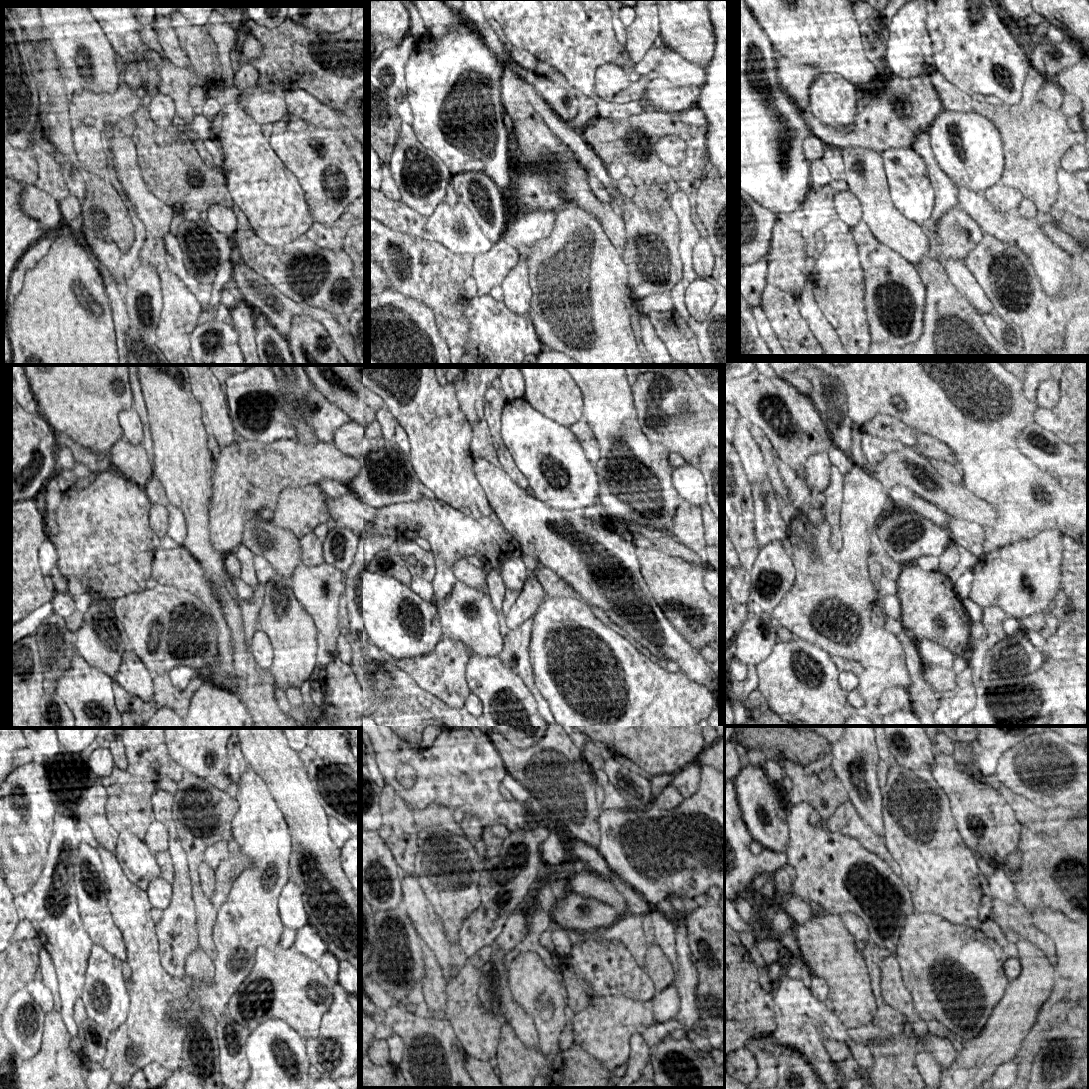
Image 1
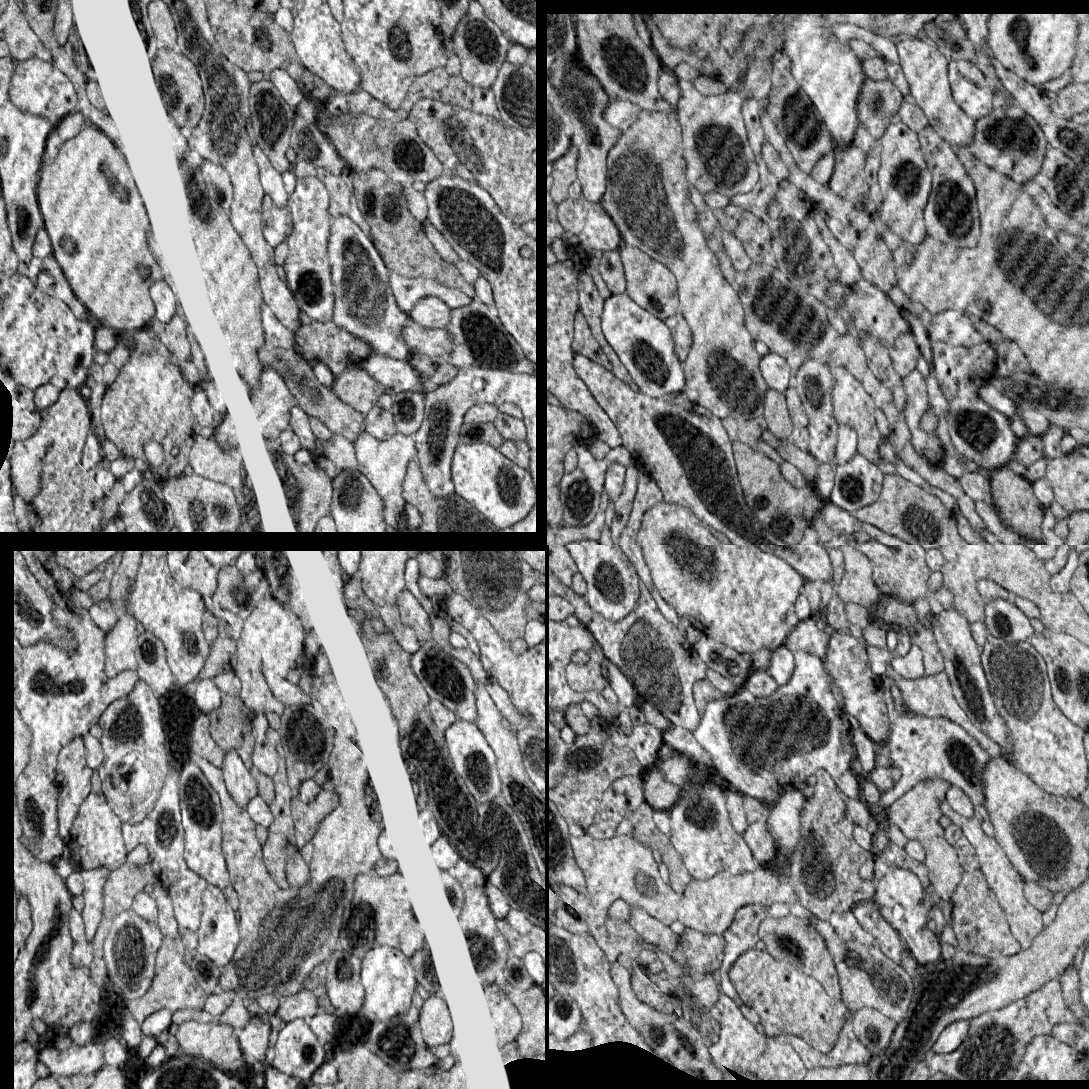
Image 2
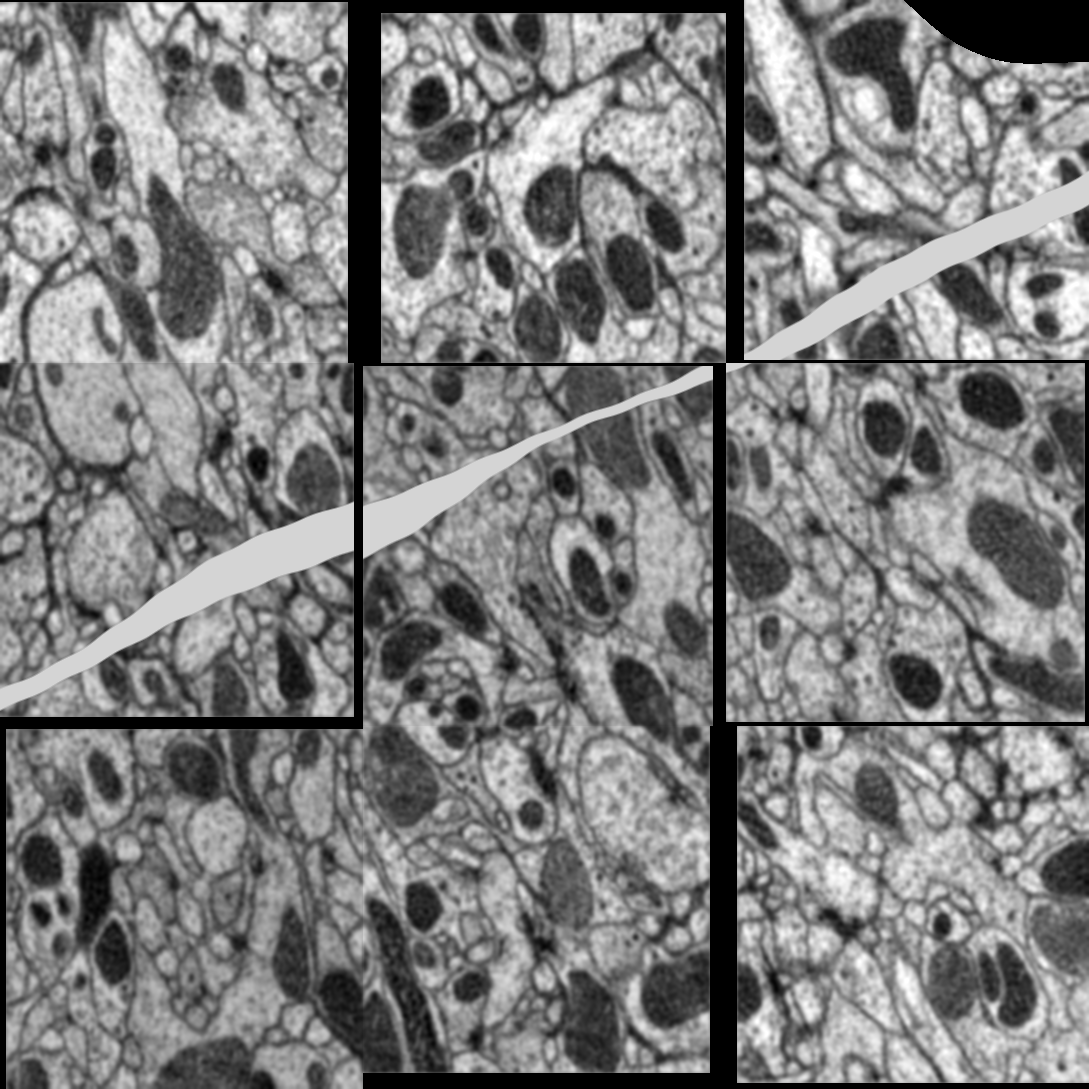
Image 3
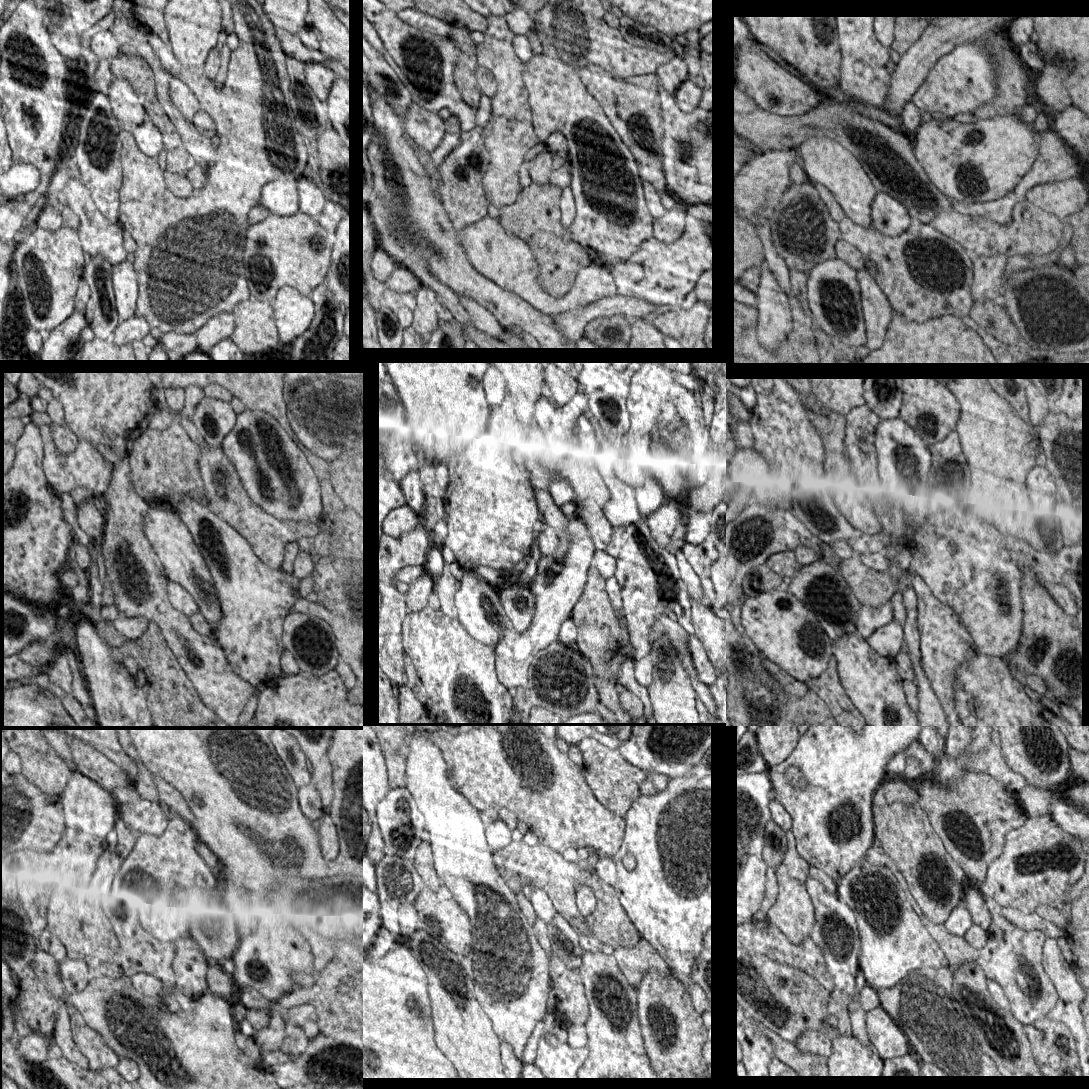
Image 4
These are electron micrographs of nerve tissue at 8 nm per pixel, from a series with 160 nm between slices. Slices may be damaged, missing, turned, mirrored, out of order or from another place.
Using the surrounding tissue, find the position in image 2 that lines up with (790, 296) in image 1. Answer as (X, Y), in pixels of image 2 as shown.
(851, 201)

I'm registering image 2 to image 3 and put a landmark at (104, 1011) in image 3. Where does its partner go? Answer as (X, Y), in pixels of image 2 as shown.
(197, 859)

